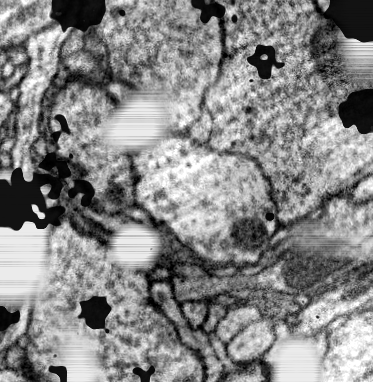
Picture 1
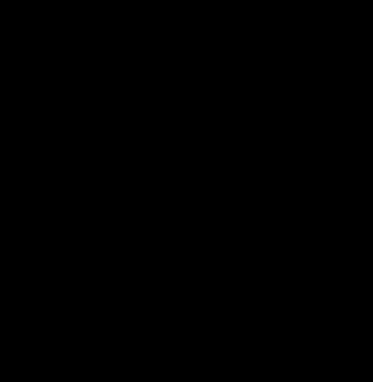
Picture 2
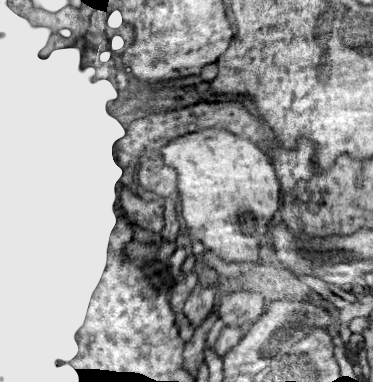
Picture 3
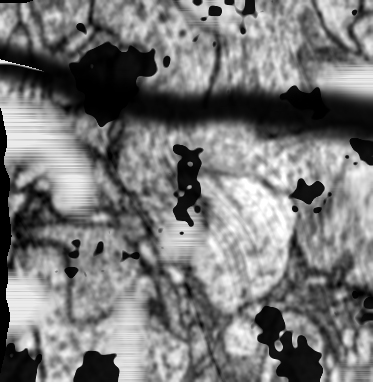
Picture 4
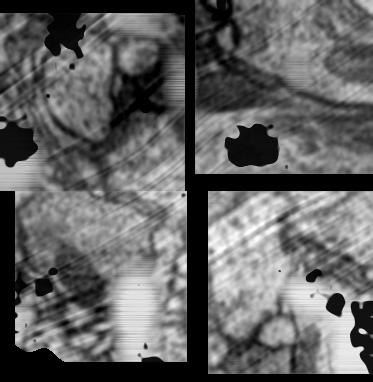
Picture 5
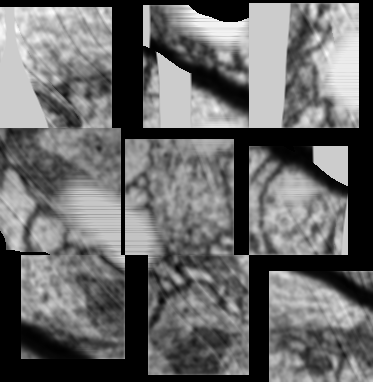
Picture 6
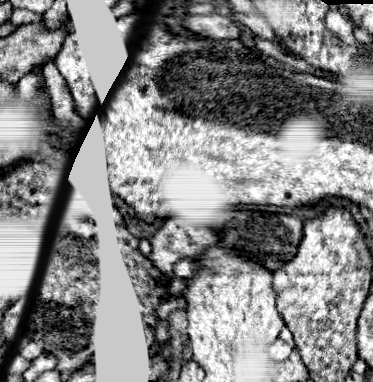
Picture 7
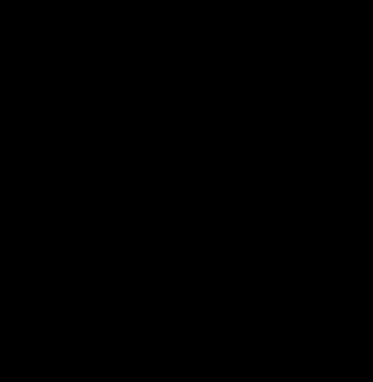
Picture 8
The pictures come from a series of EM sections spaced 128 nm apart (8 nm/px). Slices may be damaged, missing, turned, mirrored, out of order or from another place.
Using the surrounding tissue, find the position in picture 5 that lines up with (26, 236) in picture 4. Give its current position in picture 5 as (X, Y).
(32, 225)

